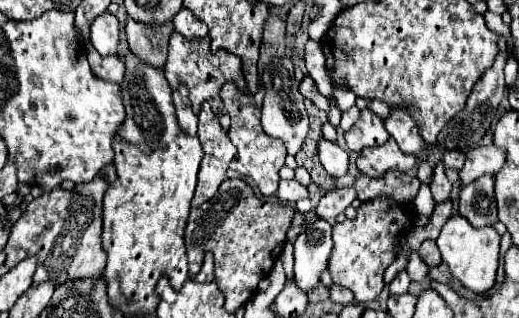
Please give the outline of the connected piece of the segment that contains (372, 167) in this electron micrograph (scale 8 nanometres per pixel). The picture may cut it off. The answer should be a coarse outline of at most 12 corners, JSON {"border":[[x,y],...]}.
{"border":[[395,139],[359,153],[357,167],[369,177],[389,169],[411,171],[415,155],[405,155]]}

